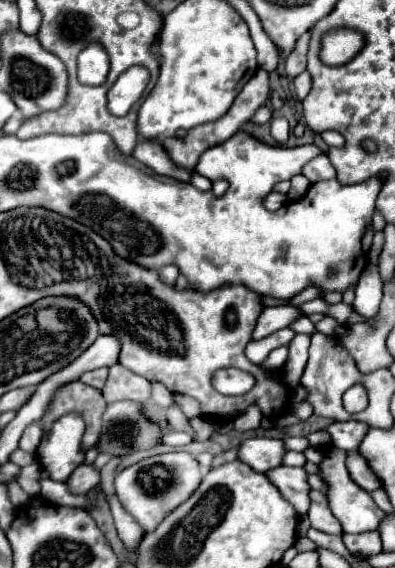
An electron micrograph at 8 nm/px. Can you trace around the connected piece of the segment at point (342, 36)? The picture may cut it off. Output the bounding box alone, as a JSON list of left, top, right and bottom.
[320,28,364,66]

